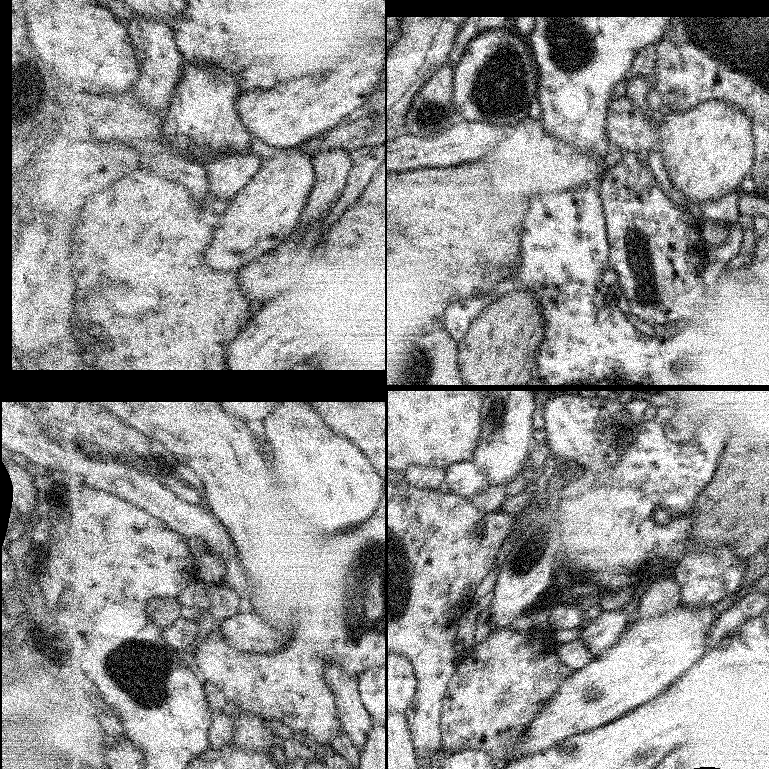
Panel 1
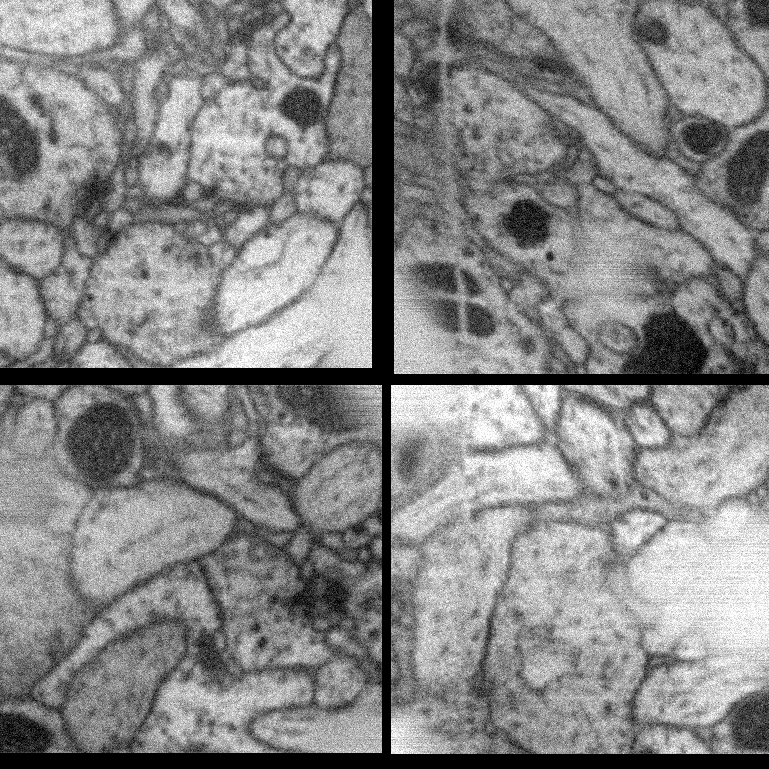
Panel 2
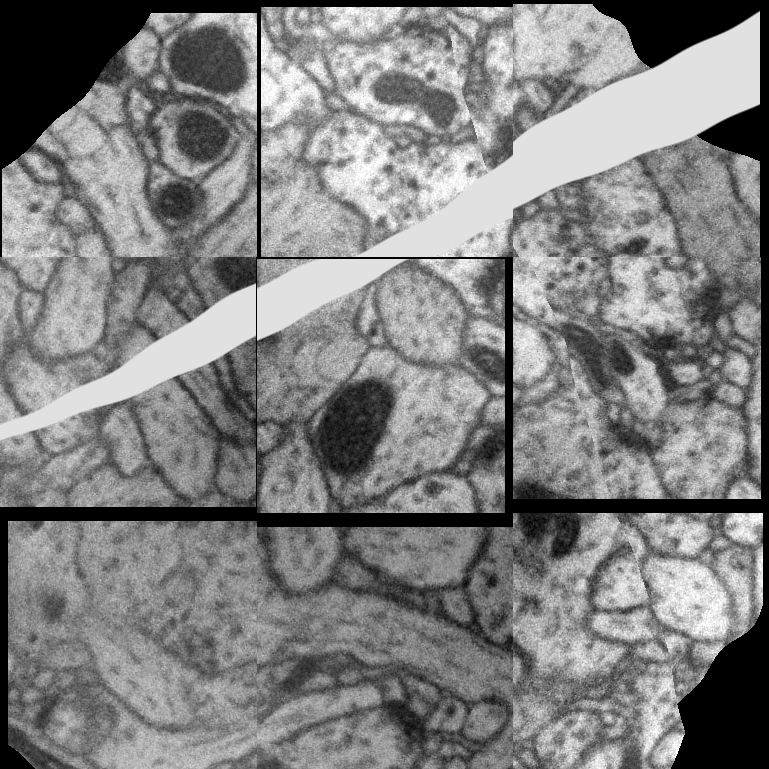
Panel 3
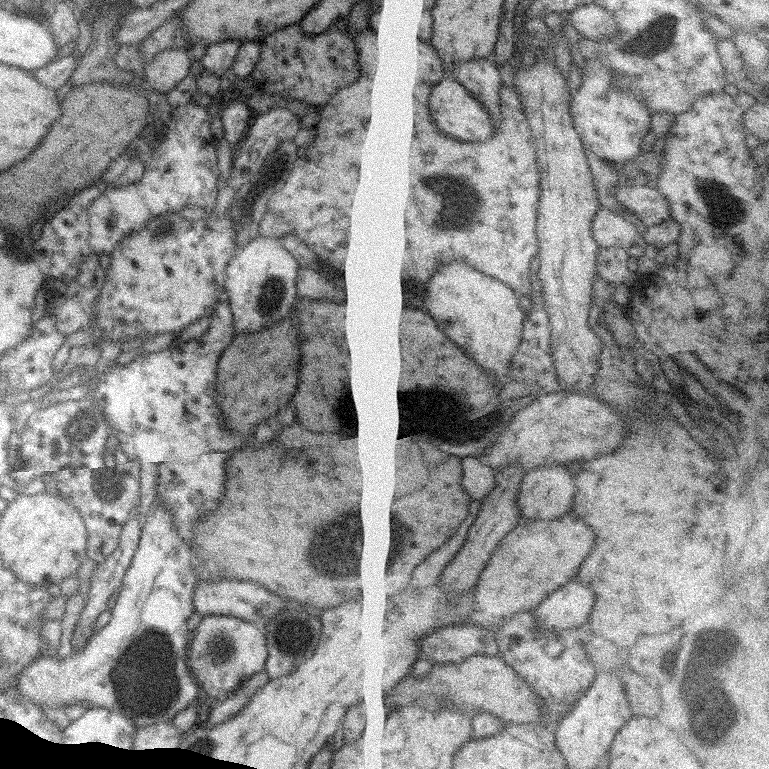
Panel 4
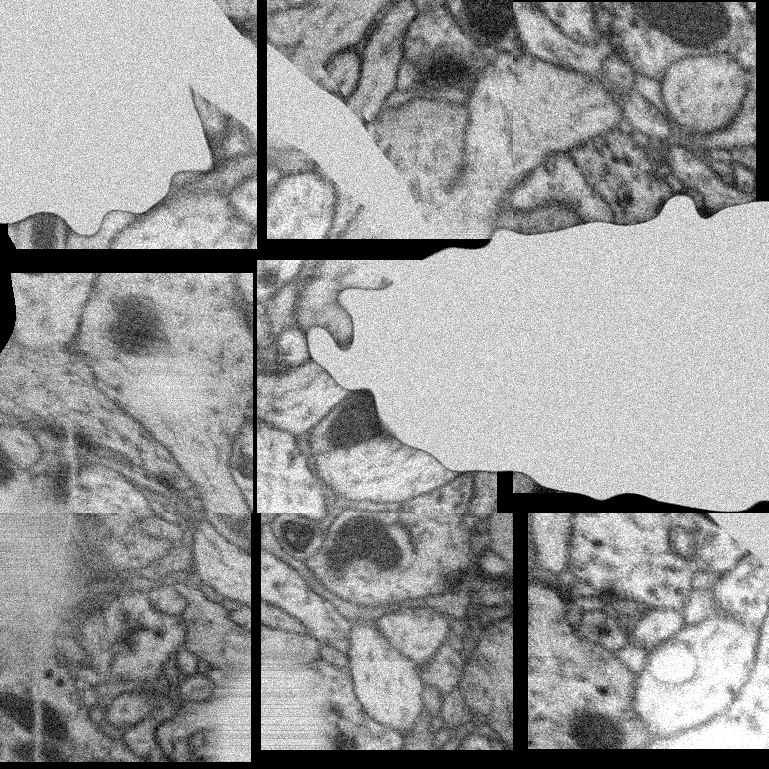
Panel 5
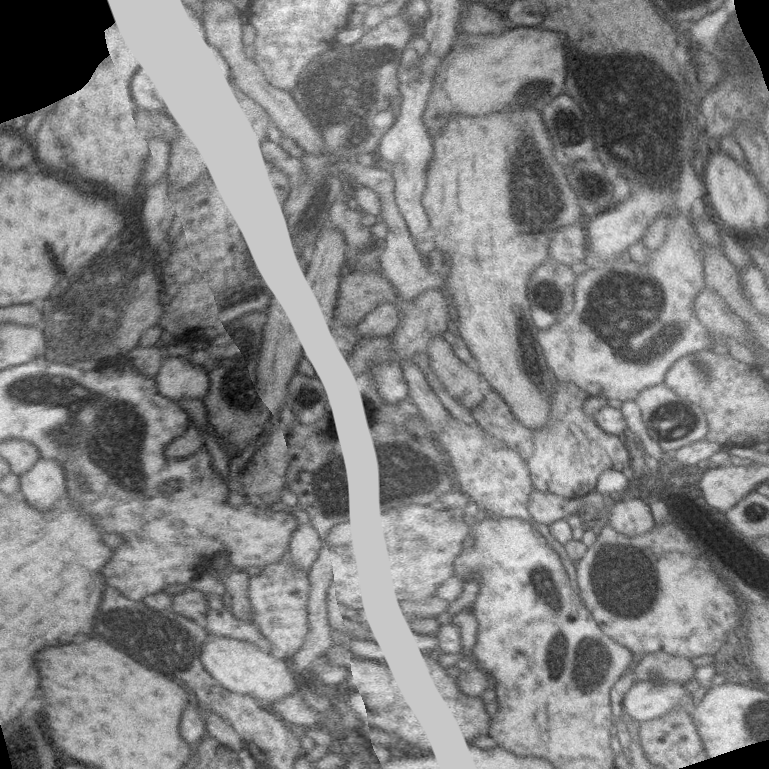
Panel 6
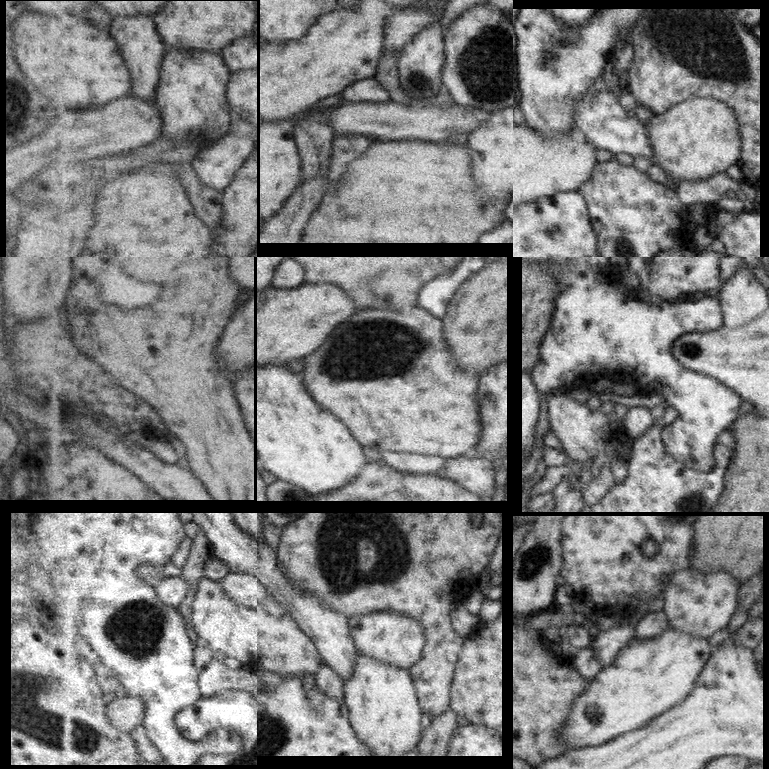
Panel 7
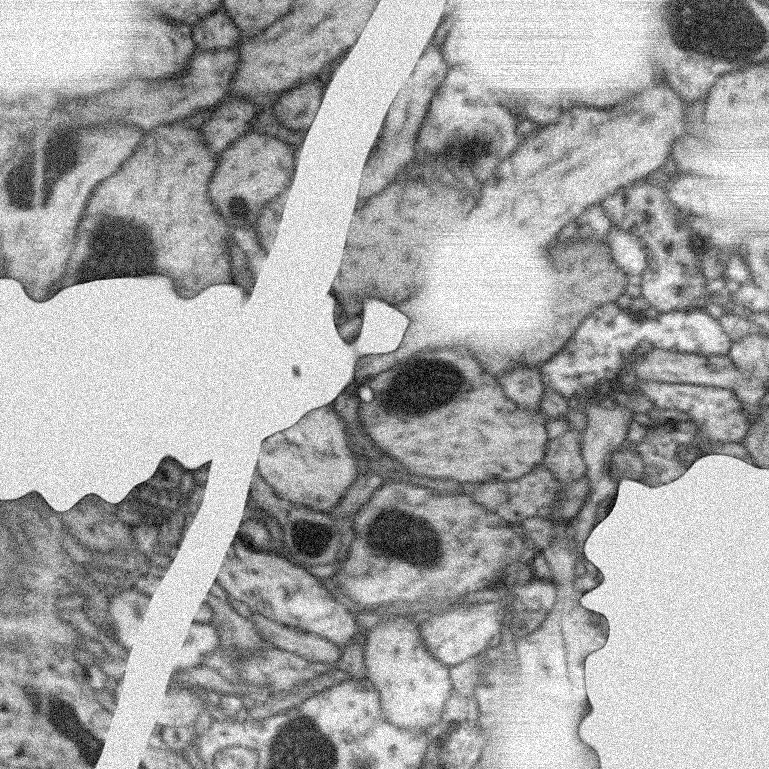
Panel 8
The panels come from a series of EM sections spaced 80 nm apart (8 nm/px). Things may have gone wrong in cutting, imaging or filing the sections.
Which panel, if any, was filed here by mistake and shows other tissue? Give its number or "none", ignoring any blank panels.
6

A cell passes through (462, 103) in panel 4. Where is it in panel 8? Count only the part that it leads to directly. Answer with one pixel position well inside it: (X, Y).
(459, 635)

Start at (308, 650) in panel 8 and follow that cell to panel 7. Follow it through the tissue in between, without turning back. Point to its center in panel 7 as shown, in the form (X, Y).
(249, 591)

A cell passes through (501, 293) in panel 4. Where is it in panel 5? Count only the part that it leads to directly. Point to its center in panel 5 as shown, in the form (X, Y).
(275, 483)

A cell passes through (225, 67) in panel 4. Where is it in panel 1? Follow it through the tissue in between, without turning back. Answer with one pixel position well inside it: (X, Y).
(605, 632)

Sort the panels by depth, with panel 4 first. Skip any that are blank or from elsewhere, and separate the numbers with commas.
4, 3, 1, 7, 2, 5, 8

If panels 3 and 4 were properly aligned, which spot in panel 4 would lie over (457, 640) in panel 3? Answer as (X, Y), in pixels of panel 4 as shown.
(549, 275)

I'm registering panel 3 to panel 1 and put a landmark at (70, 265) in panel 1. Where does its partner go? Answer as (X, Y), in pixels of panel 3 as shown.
(121, 610)

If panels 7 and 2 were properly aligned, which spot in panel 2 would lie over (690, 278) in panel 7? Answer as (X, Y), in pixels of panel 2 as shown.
(283, 656)

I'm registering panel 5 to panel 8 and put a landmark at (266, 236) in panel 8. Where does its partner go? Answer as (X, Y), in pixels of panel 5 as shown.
(297, 302)

